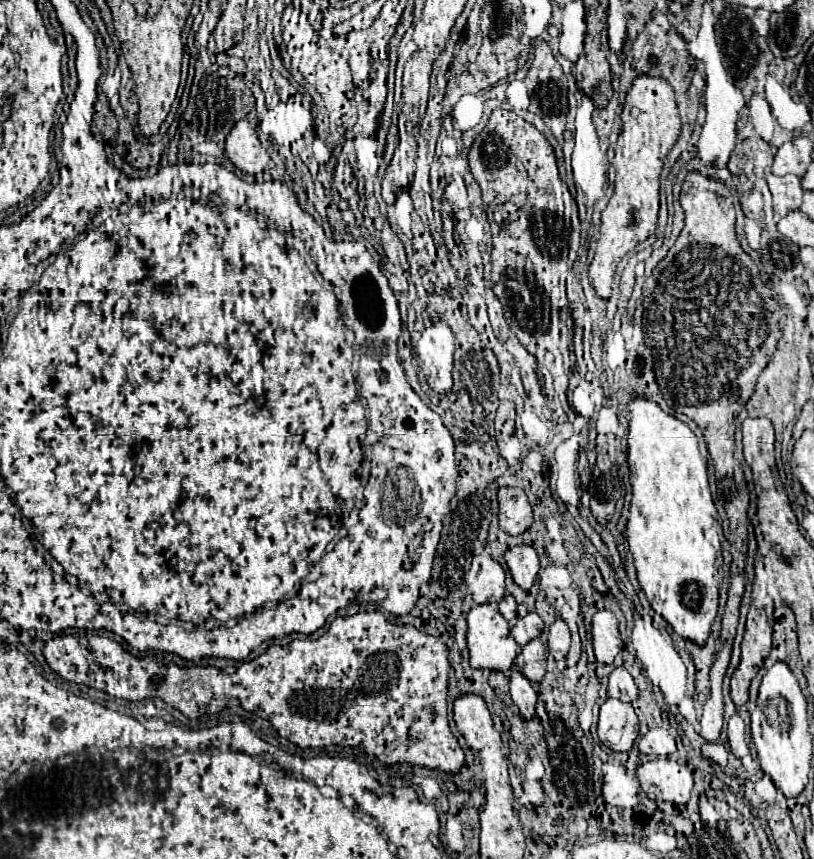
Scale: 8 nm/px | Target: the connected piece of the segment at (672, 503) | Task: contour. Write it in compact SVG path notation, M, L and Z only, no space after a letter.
M632 399L630 415L632 417L628 433L628 467L634 495L630 501L626 533L630 533L628 545L634 559L636 575L652 609L658 611L680 637L694 641L702 647L716 619L718 591L724 577L724 573L720 571L722 547L718 539L706 539L706 531L710 531L718 519L708 489L706 459L700 455L698 439L692 433L692 429L680 419L666 415L654 401Z

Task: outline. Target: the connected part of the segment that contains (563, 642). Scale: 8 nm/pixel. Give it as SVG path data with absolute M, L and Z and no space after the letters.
M556 619L552 623L552 627L550 627L548 651L558 661L558 659L566 657L568 649L570 649L570 631L568 631L568 625L564 623L564 619Z

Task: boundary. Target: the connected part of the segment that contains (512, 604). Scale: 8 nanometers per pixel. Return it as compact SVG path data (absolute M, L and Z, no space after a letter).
M504 595L504 599L500 601L500 605L498 605L498 609L500 609L500 613L502 613L502 617L504 619L516 619L516 601L514 601L514 597L512 595Z

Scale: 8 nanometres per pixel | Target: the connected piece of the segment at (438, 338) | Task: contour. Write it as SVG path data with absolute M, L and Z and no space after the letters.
M434 321L432 327L428 327L422 333L422 339L416 345L416 355L422 361L422 373L426 375L426 381L430 385L432 391L448 395L452 389L452 355L454 355L454 335L450 331L450 327L444 321Z

